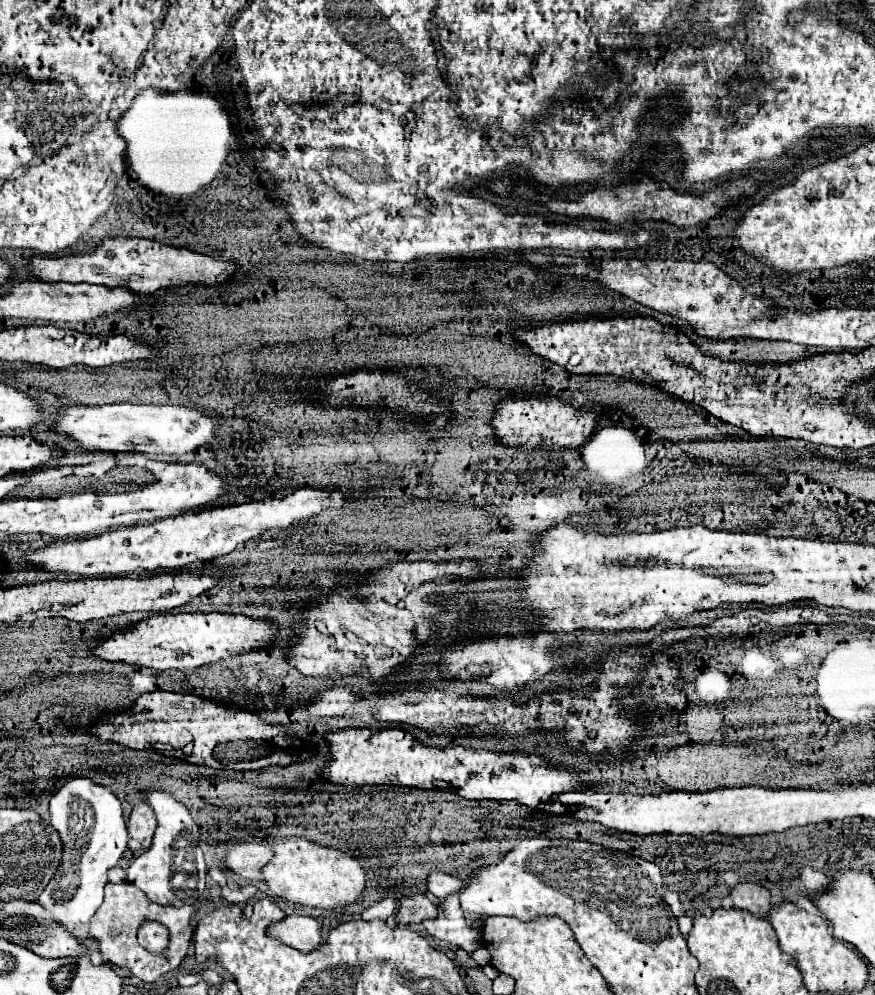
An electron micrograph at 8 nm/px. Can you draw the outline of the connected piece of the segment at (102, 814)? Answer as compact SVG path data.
M86 777L66 781L50 797L50 823L62 841L60 867L40 895L40 905L62 925L86 925L102 905L108 871L128 851L128 831L122 819L122 807L116 795Z

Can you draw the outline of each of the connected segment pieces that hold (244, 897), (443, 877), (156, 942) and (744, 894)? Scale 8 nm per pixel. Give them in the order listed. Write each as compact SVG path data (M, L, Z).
M227 886L222 889L221 897L230 903L243 903L253 897L258 891L255 886L246 886L239 890L231 890Z
M430 873L428 889L438 899L446 899L448 895L460 893L464 889L464 883L458 877L452 877L452 875L446 875L446 873Z
M148 921L148 923L142 925L142 929L140 929L140 933L138 933L138 941L140 941L140 945L144 945L148 951L158 953L158 951L164 951L166 945L168 945L168 931L164 931L160 923Z
M740 883L738 887L734 887L730 891L730 899L732 899L732 903L734 903L736 909L750 911L750 913L760 915L764 919L768 919L768 915L772 911L770 891L766 887L762 887L762 885Z

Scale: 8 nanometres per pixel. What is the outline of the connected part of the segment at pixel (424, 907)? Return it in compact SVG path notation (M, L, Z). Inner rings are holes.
M414 895L400 899L400 909L398 909L398 921L402 925L408 923L422 923L426 919L436 919L438 909L432 901L428 901L424 895Z

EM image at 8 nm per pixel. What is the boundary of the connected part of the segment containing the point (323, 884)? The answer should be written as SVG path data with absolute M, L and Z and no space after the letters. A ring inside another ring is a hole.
M290 837L282 841L272 843L276 855L274 859L264 867L264 883L270 887L270 891L290 903L318 907L318 909L334 909L338 905L354 905L358 903L364 887L366 887L366 875L358 861L350 857L348 853L342 853L338 849L320 847L316 843L306 841L304 837Z

